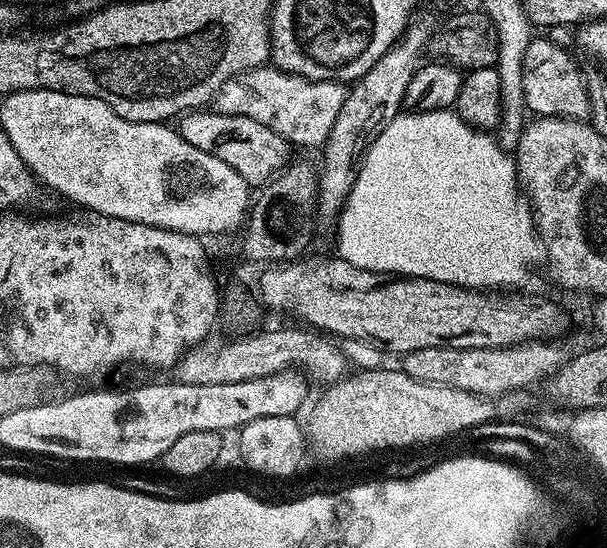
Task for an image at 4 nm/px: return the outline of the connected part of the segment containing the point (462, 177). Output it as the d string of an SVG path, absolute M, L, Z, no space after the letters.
M419 110L401 112L397 117L388 119L386 126L377 131L376 138L361 160L361 169L351 188L349 198L341 207L335 223L337 229L337 246L340 257L364 270L386 276L404 276L406 278L430 278L436 282L446 282L452 286L465 286L468 290L496 291L498 288L521 288L529 278L533 265L542 261L543 247L537 237L537 228L533 220L530 203L519 193L519 179L514 155L500 145L492 133L476 126L469 126L461 115L448 110Z

